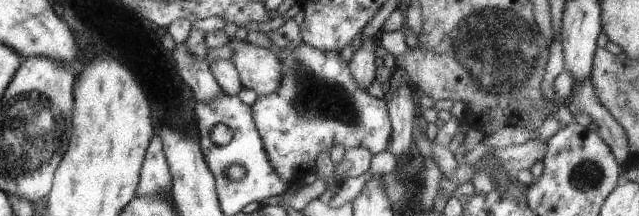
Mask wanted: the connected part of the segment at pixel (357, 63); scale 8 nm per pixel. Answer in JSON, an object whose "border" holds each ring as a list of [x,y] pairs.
{"border":[[[374,37],[364,40],[360,47],[352,55],[348,67],[354,77],[354,81],[360,85],[360,89],[367,90],[375,79],[376,59],[376,43]]]}

